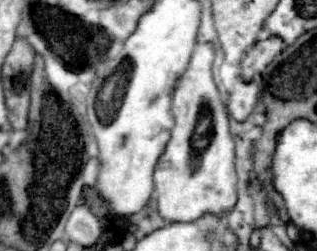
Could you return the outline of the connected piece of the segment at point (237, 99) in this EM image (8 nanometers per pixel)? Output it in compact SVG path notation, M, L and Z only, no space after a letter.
M237 81L233 93L227 97L227 109L229 115L235 121L245 121L251 111L255 109L257 101L259 101L259 93L261 93L261 85L253 81L253 85L245 85L245 81Z

